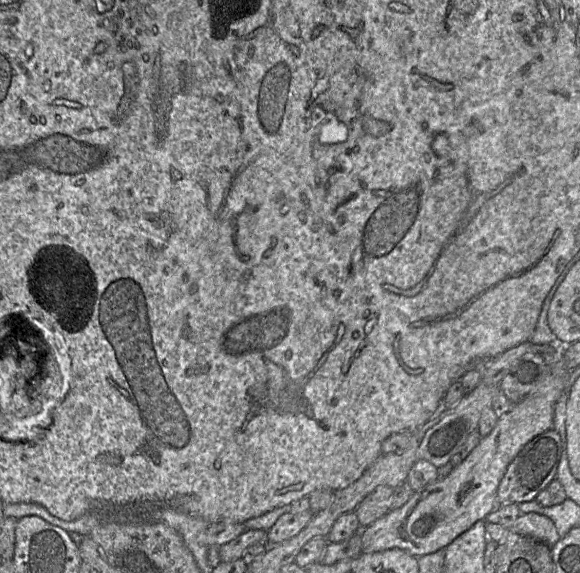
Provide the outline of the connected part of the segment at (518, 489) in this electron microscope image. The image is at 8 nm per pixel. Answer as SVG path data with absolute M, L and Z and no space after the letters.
M553 428L535 436L508 465L497 488L498 505L529 502L555 478L561 458L561 437Z

